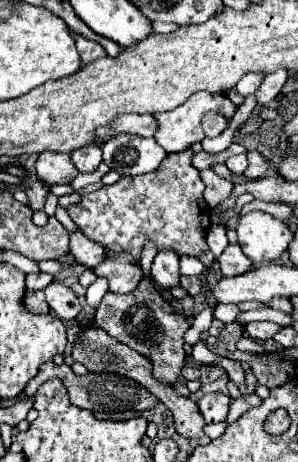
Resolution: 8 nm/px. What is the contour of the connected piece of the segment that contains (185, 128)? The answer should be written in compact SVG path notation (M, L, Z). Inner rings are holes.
M197 92L177 110L155 114L159 120L159 130L155 134L155 140L167 152L183 152L193 142L201 142L205 138L201 120L207 112L219 112L225 118L231 118L235 110L237 106L225 94L213 96L209 92Z

